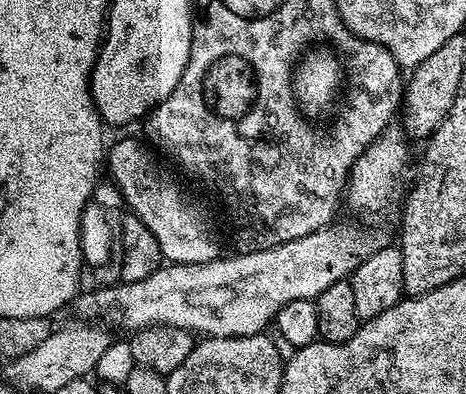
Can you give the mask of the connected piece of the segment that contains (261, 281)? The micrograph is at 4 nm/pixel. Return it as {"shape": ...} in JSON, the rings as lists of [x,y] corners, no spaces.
{"shape":[[[331,224],[308,236],[288,240],[279,246],[269,246],[267,250],[250,250],[238,254],[235,258],[219,256],[213,262],[204,264],[163,264],[152,276],[135,282],[122,282],[118,286],[106,286],[103,290],[94,290],[91,294],[79,293],[76,307],[83,319],[94,320],[97,314],[106,314],[114,310],[114,318],[126,329],[126,332],[145,330],[148,326],[174,326],[177,330],[193,332],[198,336],[212,338],[231,338],[232,336],[252,336],[263,333],[266,325],[273,323],[280,308],[292,300],[316,299],[328,284],[349,279],[354,269],[368,256],[381,250],[384,242],[372,231],[362,231],[358,226],[338,226]]]}

